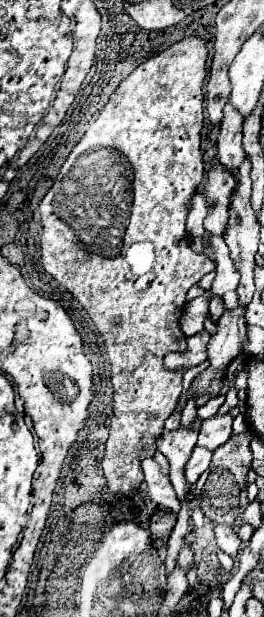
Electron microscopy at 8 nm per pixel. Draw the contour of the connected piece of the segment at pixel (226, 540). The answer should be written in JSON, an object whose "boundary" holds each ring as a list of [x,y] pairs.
{"boundary":[[[223,527],[223,533],[217,537],[217,545],[219,545],[219,549],[225,551],[231,559],[237,559],[239,549],[241,549],[241,539],[239,539],[233,531],[229,531],[227,527]]]}

